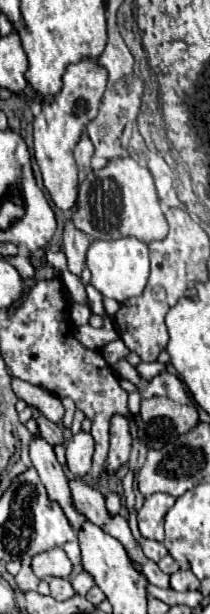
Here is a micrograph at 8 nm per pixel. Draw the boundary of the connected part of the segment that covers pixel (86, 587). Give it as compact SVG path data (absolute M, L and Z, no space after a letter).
M83 570L81 574L77 574L75 580L71 580L71 586L73 586L73 590L75 590L79 596L85 596L85 594L91 590L93 584L95 584L93 578L91 578L85 570Z

